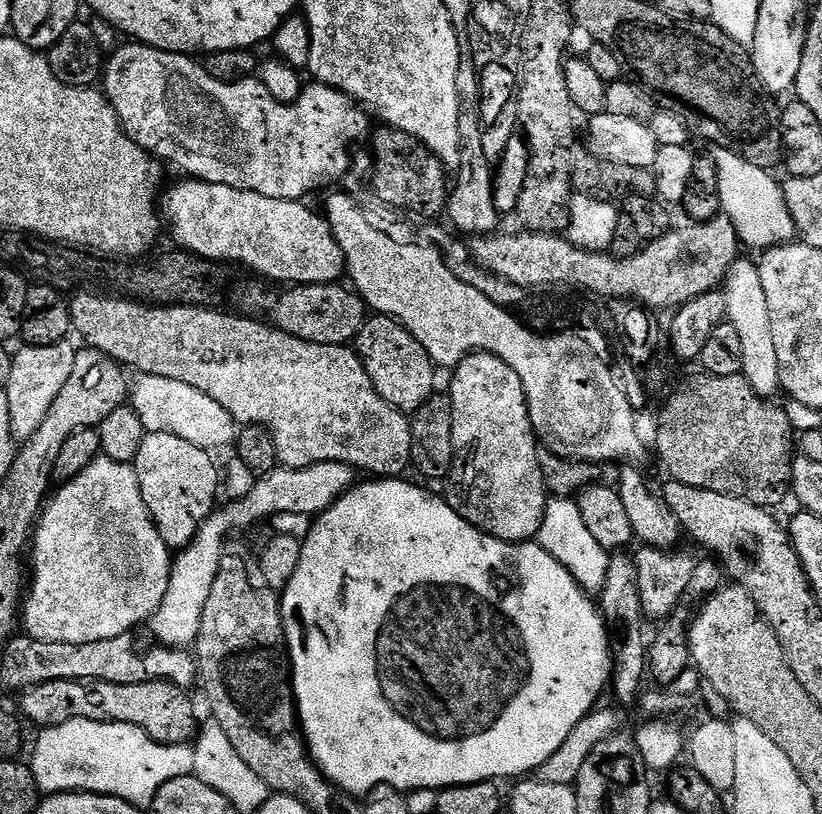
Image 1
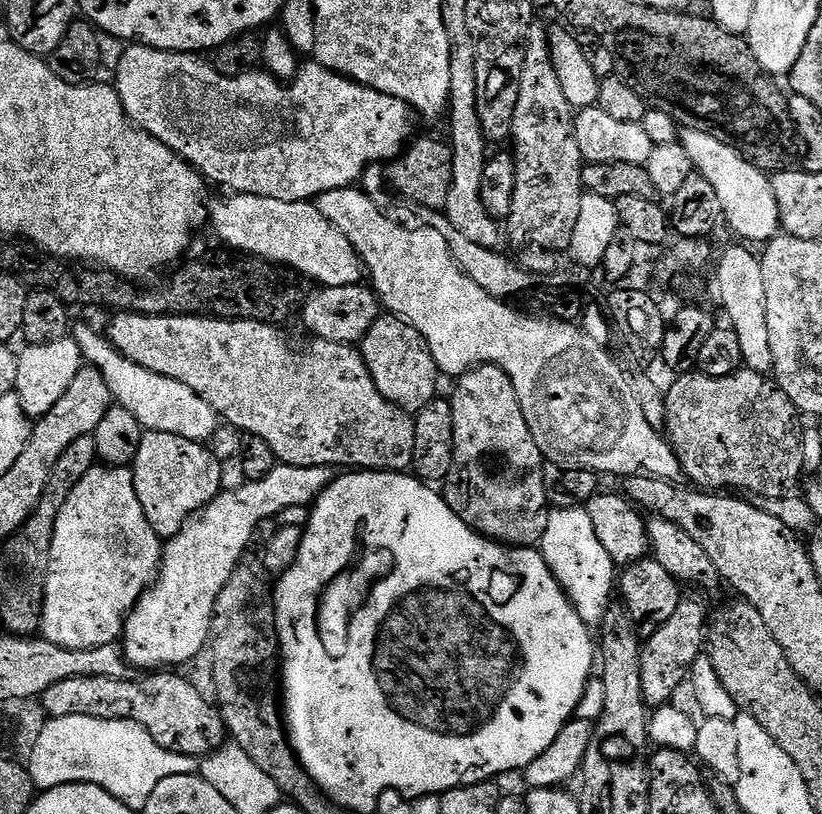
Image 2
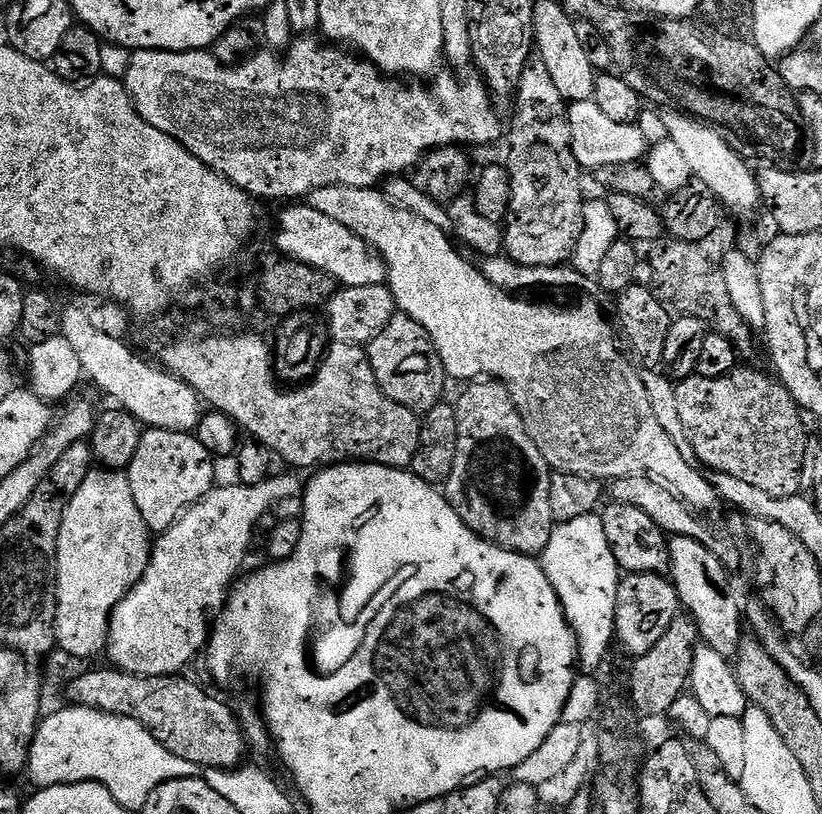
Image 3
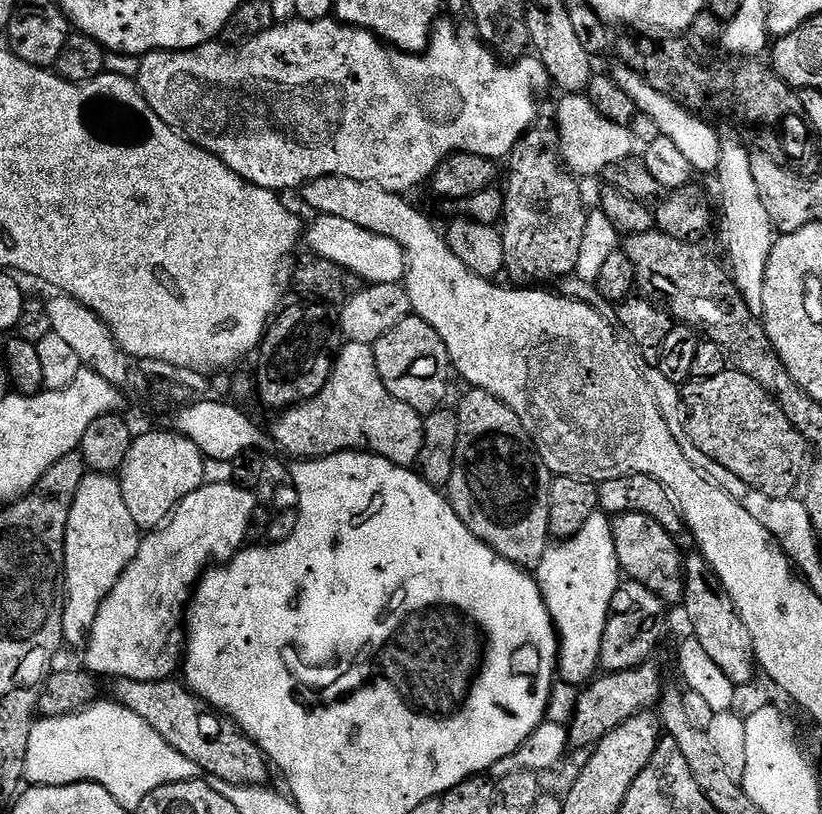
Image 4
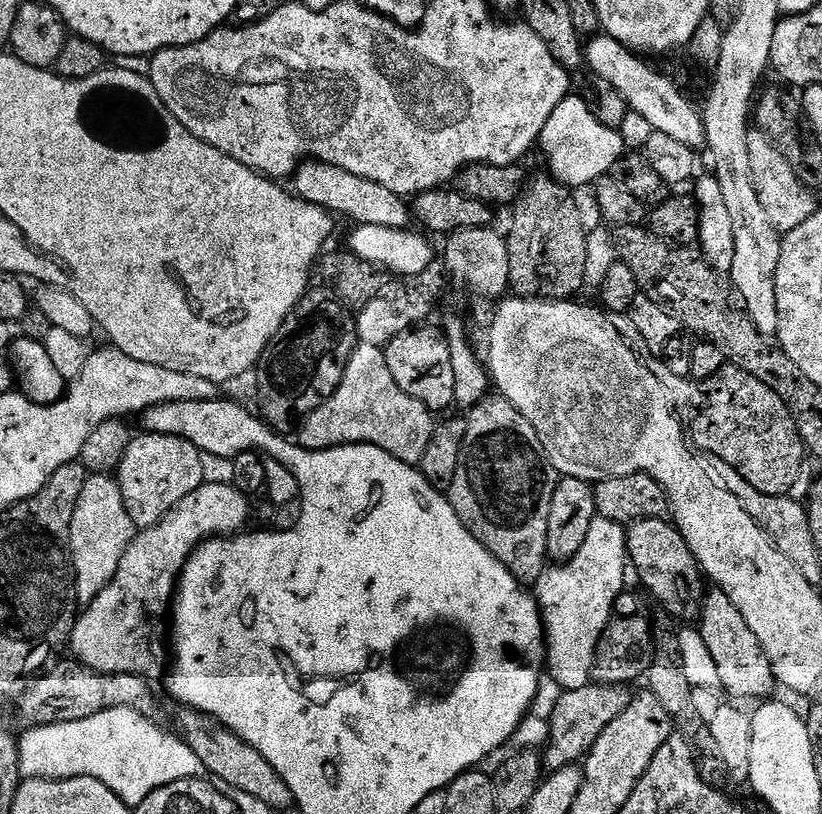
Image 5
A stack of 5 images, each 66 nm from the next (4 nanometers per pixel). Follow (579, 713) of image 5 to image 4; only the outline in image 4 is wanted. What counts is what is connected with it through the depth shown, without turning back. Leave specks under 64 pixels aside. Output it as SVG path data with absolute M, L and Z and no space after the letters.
M656 662L643 664L634 670L597 675L576 700L576 713L572 716L572 724L567 725L571 747L591 749L622 722L634 718L639 712L655 709L665 687L666 681Z

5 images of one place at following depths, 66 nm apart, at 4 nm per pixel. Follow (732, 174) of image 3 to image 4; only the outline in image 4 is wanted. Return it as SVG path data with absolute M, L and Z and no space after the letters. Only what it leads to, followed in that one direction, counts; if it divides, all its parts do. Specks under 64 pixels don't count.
M623 66L617 68L614 75L618 86L622 86L622 90L626 90L626 94L630 94L630 98L634 98L635 111L649 117L658 126L660 135L670 138L674 142L674 146L678 146L680 153L690 161L693 170L697 173L715 173L720 167L721 133L716 133L697 113L687 112L681 104L674 102L674 98L654 90L654 86L650 86L650 82L643 80L632 68Z

